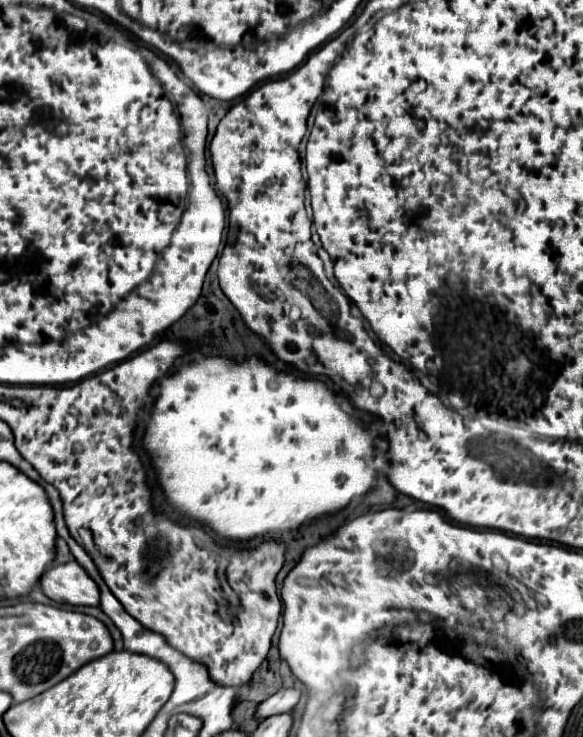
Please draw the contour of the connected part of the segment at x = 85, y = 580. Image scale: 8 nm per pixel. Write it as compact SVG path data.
M75 561L57 565L41 575L41 589L43 593L57 601L69 605L99 605L99 591L93 579L81 569Z

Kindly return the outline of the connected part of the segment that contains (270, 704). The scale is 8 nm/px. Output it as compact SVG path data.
M281 689L279 693L271 695L263 703L259 703L259 707L255 711L255 717L259 721L265 721L269 715L289 713L297 705L297 701L299 701L299 691L297 689Z

